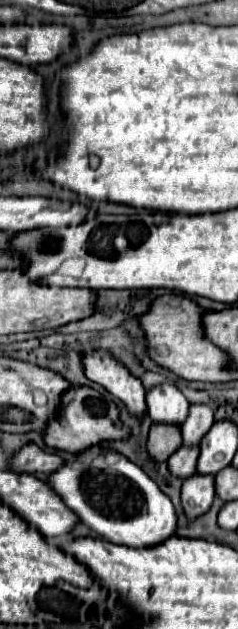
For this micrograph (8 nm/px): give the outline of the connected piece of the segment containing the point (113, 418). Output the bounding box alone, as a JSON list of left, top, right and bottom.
[45,388,129,454]

